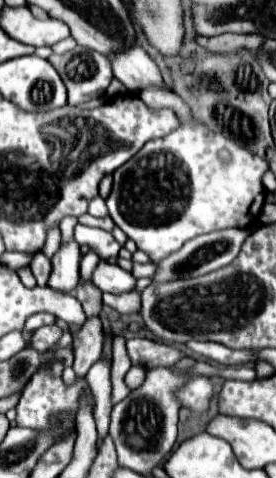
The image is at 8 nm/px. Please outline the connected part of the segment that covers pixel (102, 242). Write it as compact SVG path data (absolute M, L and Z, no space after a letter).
M78 224L74 228L74 238L78 240L78 244L88 244L90 248L94 248L102 260L108 260L112 256L118 256L120 252L120 244L110 236L110 232L104 232L100 228L88 228Z

